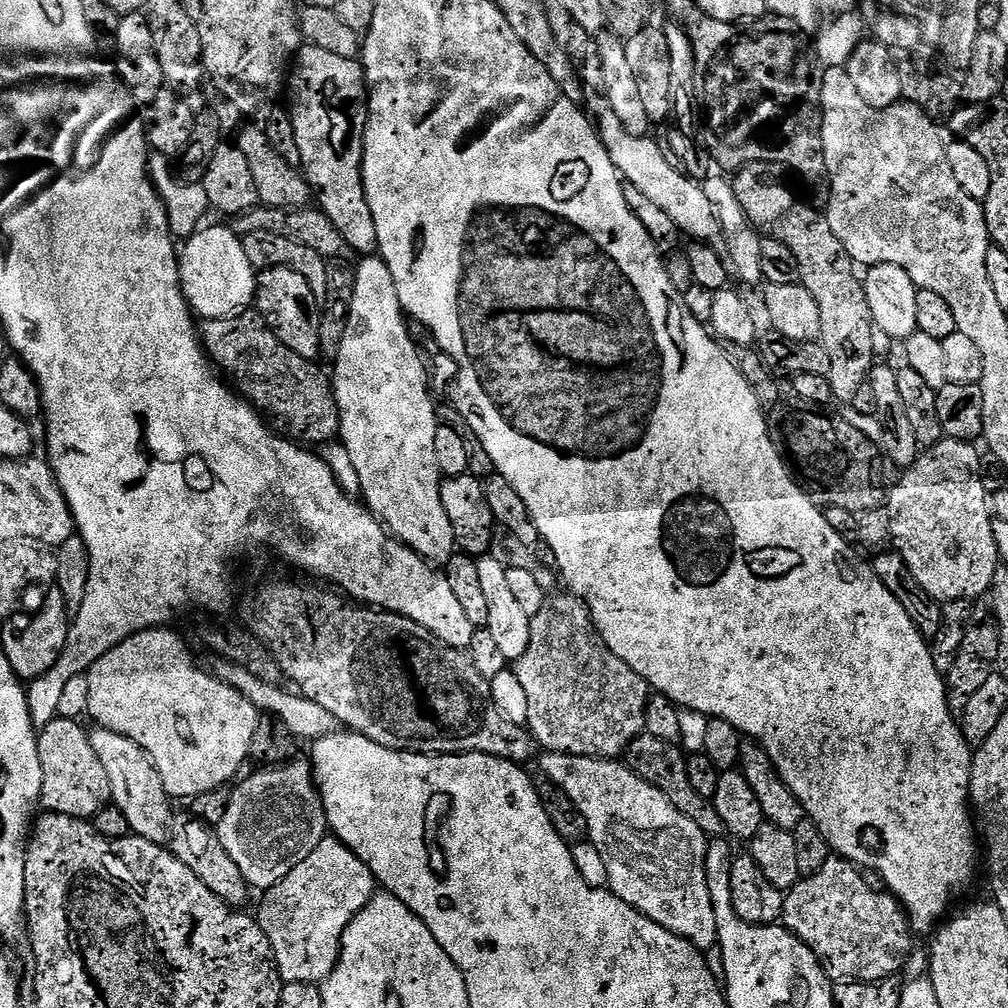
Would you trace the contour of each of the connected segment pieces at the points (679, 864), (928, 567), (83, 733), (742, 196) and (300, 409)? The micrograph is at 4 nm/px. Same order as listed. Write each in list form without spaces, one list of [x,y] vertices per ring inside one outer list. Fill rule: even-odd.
[[[550,752],[541,755],[539,760],[541,770],[549,776],[545,777],[555,787],[560,788],[568,795],[570,802],[574,802],[574,806],[580,811],[581,816],[584,817],[587,839],[598,850],[598,854],[602,854],[602,862],[606,866],[606,874],[608,875],[608,888],[611,892],[618,898],[622,898],[622,902],[634,906],[634,910],[646,914],[646,918],[658,922],[658,926],[678,934],[683,940],[690,941],[695,948],[707,950],[717,947],[714,902],[710,902],[710,886],[707,882],[706,872],[706,854],[708,853],[708,845],[710,843],[709,836],[702,830],[698,830],[698,826],[694,826],[694,822],[690,822],[690,818],[686,818],[686,814],[682,814],[682,810],[678,810],[674,806],[674,802],[670,802],[670,798],[666,798],[666,794],[662,794],[662,790],[650,786],[650,782],[638,778],[638,774],[630,771],[627,763],[617,762],[616,760],[595,760],[589,756],[563,756],[560,752]]]
[[[943,438],[934,447],[925,449],[917,457],[915,463],[901,475],[903,477],[893,490],[891,487],[886,500],[886,509],[891,520],[893,549],[903,558],[906,566],[910,566],[910,574],[914,574],[914,578],[918,578],[918,586],[922,586],[922,590],[926,590],[926,594],[930,594],[930,598],[934,598],[937,602],[947,602],[949,600],[971,600],[976,602],[979,601],[979,596],[987,597],[992,591],[994,578],[1002,567],[998,546],[994,539],[994,517],[991,512],[990,495],[984,488],[983,476],[981,475],[982,454],[981,451],[978,452],[975,448],[976,446],[969,441]]]
[[[59,718],[50,722],[50,726],[39,729],[36,741],[38,742],[38,758],[42,762],[42,794],[40,804],[47,811],[66,814],[75,820],[88,820],[95,818],[103,808],[109,807],[112,791],[110,778],[106,778],[106,769],[98,754],[94,754],[94,746],[90,746],[89,729],[83,728],[83,723],[74,720],[61,720]]]
[[[749,166],[735,173],[732,189],[738,198],[738,206],[742,206],[746,218],[756,227],[757,232],[782,242],[786,246],[790,246],[790,250],[794,250],[794,258],[798,258],[800,284],[810,293],[821,311],[821,332],[818,340],[824,345],[826,354],[830,354],[830,374],[827,378],[832,384],[832,395],[837,401],[840,399],[845,406],[851,405],[858,390],[862,390],[869,383],[876,356],[874,334],[878,329],[872,322],[870,302],[866,302],[864,285],[858,276],[856,280],[855,270],[857,271],[857,269],[854,267],[854,261],[842,246],[842,242],[838,242],[834,230],[830,230],[827,215],[820,213],[819,216],[814,209],[799,204],[792,197],[791,190],[782,181],[771,180],[764,172],[767,171],[756,166]]]
[[[249,310],[228,320],[205,320],[202,324],[202,339],[208,359],[231,381],[235,391],[264,417],[273,432],[301,446],[327,446],[339,437],[340,411],[329,373],[324,373],[319,363],[294,354],[294,350],[290,350],[290,346],[281,342],[272,333],[270,326],[266,326],[266,318],[262,318],[259,312]]]

